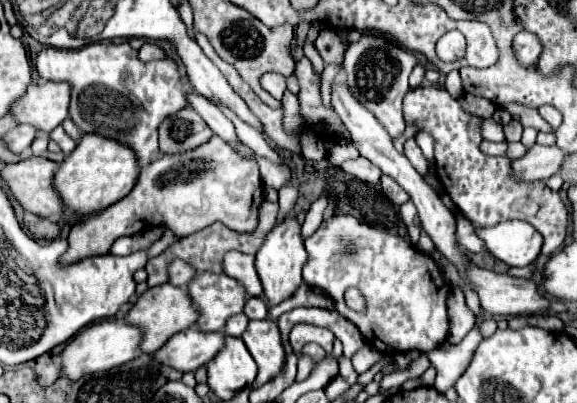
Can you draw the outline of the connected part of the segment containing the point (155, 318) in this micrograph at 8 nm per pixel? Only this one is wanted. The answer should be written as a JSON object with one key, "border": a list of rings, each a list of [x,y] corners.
{"border":[[[163,283],[157,287],[149,287],[139,301],[133,305],[133,309],[129,311],[127,319],[129,323],[137,325],[137,327],[145,327],[145,339],[141,343],[141,351],[145,353],[155,353],[159,351],[175,333],[193,327],[193,323],[197,323],[197,305],[193,303],[193,299],[189,297],[189,291],[175,287],[171,283]]]}

